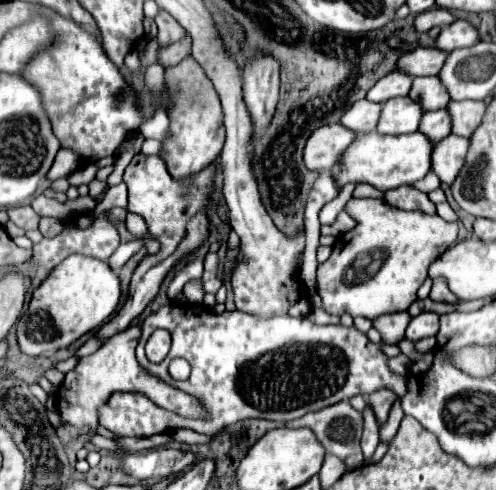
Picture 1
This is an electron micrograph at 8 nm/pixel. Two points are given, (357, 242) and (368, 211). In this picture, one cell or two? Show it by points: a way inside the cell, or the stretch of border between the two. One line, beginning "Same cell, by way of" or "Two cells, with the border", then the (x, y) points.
Same cell, by way of (359, 242)

